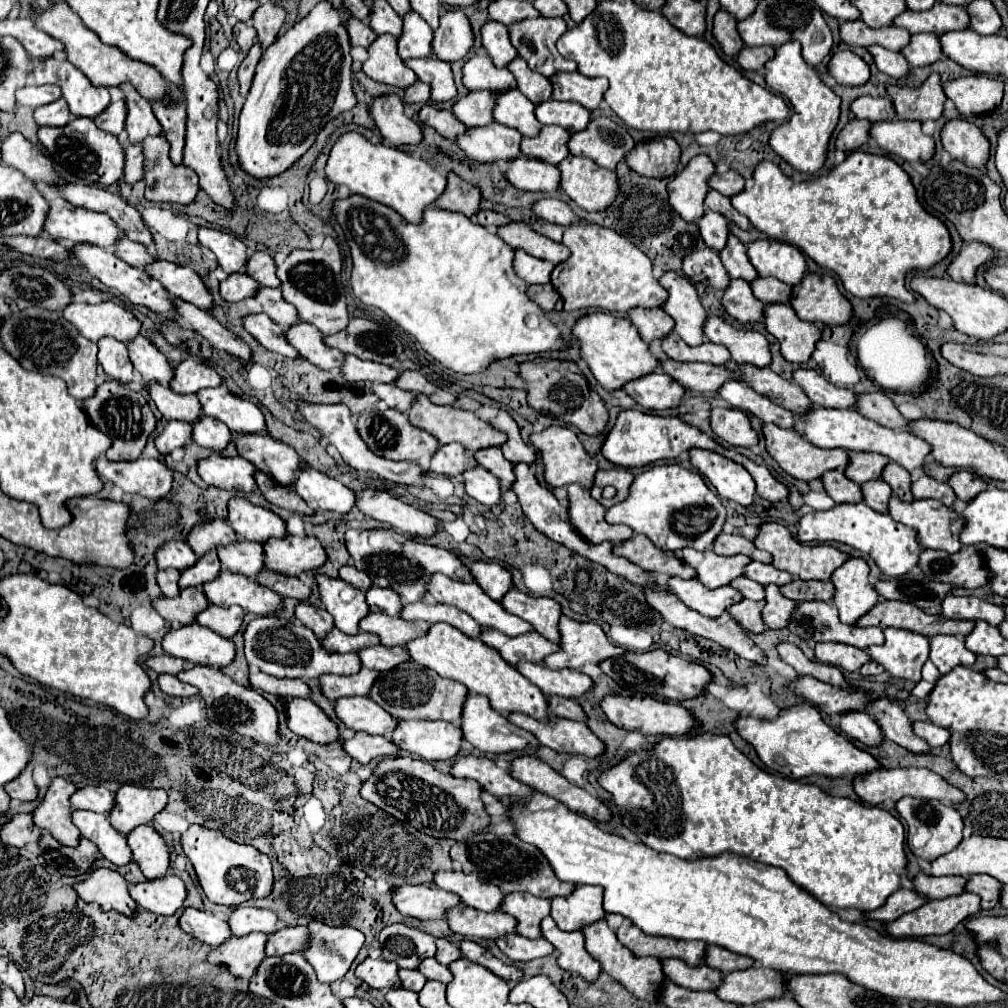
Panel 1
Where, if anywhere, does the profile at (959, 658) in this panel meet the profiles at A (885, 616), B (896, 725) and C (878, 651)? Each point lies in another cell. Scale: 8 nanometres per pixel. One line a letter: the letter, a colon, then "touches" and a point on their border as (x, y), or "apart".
A: touches (948, 634)
B: apart
C: touches (929, 649)

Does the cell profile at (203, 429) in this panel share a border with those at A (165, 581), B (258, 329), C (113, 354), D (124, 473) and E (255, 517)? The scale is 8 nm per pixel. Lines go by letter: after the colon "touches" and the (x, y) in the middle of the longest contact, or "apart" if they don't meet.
A: apart
B: apart
C: apart
D: apart
E: apart

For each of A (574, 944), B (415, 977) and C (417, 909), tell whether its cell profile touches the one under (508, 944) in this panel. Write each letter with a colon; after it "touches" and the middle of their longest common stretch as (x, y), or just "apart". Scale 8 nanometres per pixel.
A: touches (549, 943)
B: apart
C: apart

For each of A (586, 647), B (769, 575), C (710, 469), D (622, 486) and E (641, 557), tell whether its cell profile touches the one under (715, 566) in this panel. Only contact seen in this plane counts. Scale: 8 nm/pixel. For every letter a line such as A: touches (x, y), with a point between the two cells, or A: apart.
A: apart
B: touches (746, 566)
C: apart
D: apart
E: touches (688, 564)

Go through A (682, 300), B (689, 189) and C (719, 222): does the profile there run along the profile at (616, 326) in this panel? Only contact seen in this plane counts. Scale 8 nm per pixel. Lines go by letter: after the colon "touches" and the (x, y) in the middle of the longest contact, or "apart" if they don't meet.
A: apart
B: apart
C: apart

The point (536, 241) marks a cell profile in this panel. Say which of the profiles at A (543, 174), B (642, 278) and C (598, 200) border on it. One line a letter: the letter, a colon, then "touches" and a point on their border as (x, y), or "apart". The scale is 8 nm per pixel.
A: apart
B: touches (569, 253)
C: apart

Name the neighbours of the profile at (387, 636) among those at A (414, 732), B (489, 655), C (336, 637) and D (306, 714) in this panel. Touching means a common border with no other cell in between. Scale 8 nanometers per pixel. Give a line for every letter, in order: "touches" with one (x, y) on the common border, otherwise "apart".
A: apart
B: touches (419, 635)
C: touches (371, 633)
D: apart

